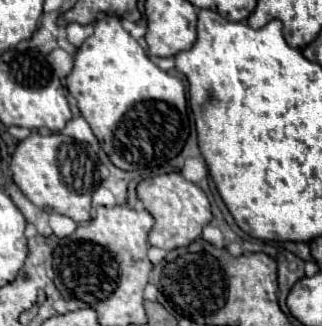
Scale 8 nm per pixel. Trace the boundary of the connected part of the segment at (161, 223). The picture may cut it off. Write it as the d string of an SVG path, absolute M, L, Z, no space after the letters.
M170 172L170 174L142 180L138 184L138 198L144 202L144 208L154 218L154 228L148 234L148 242L164 250L190 246L196 238L200 238L202 228L212 220L210 202L202 192L202 188L186 180L180 172Z

